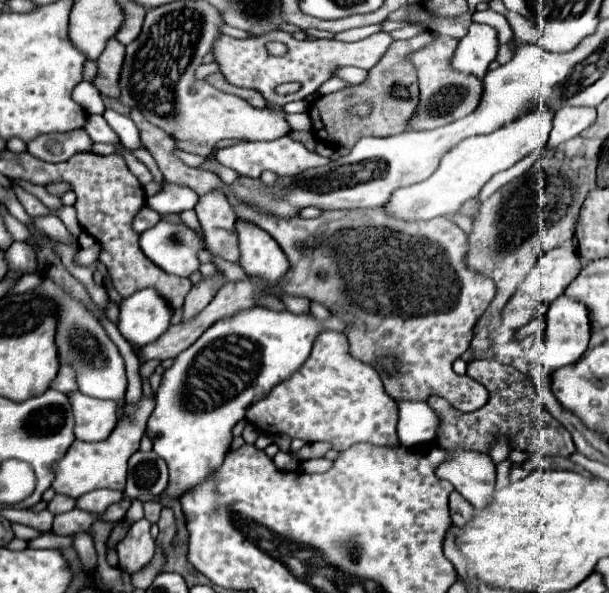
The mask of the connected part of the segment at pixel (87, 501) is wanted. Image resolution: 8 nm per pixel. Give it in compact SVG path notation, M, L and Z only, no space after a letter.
M104 488L104 490L88 492L86 496L80 496L76 506L78 506L78 508L82 508L82 510L88 510L88 512L96 512L96 514L100 514L100 512L104 512L110 504L120 502L120 500L122 500L122 492Z

